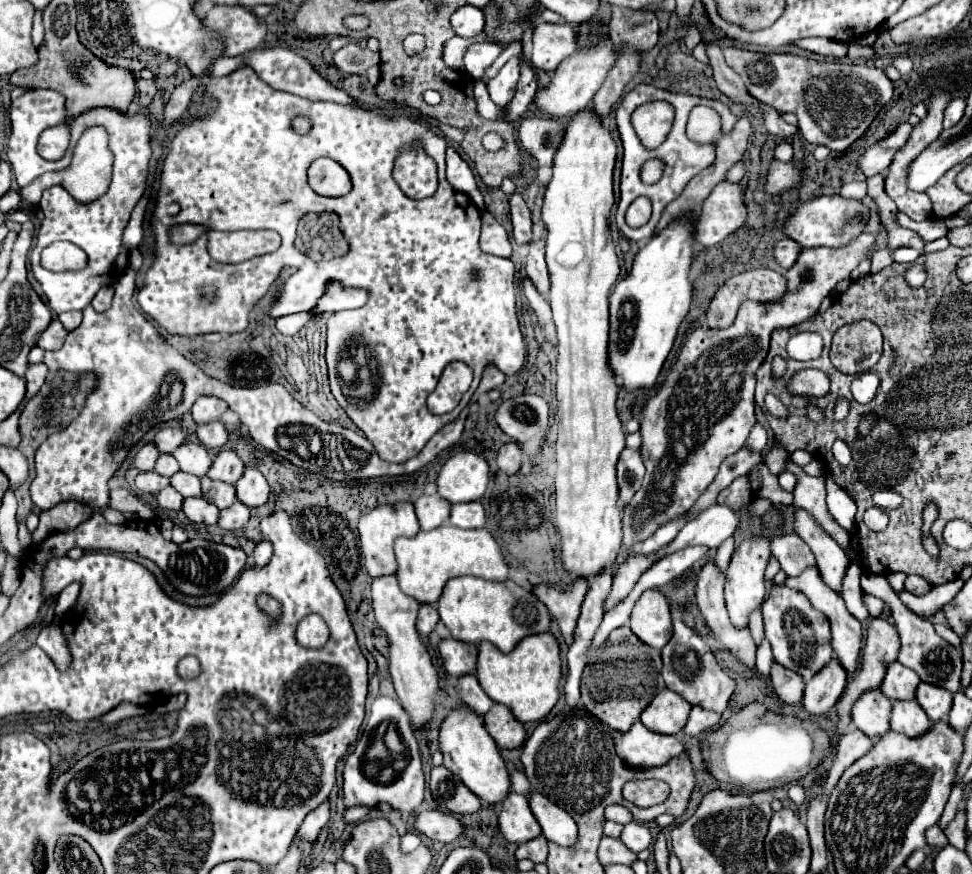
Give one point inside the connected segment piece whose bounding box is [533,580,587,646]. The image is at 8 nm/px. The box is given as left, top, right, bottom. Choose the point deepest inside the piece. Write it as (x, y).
(565, 606)

